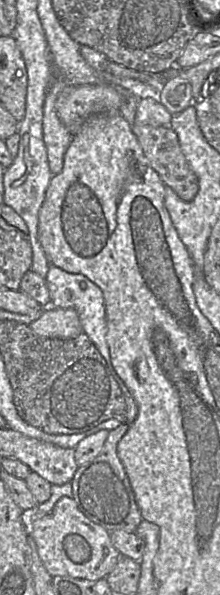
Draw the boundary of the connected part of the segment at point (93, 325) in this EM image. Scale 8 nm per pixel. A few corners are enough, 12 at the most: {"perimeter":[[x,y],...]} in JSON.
{"perimeter":[[50,265],[51,307],[74,309],[83,334],[105,359],[125,397],[125,422],[137,404],[112,366],[102,290],[86,276]]}

